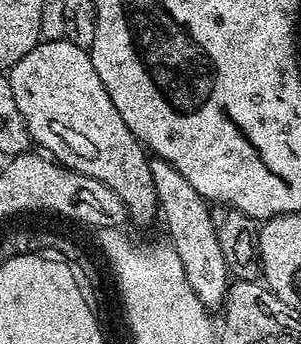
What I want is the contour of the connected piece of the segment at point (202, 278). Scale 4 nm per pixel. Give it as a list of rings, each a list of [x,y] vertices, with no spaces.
[[[159,159],[150,160],[150,175],[154,175],[154,191],[159,216],[164,217],[164,225],[168,228],[167,240],[178,251],[178,259],[182,259],[182,267],[186,271],[186,279],[190,287],[198,295],[205,309],[219,310],[228,295],[230,274],[226,267],[226,259],[222,259],[222,250],[218,247],[218,238],[214,235],[214,219],[209,202],[204,200],[186,179],[182,179],[176,168]]]

